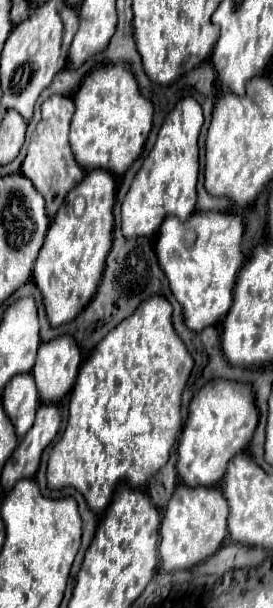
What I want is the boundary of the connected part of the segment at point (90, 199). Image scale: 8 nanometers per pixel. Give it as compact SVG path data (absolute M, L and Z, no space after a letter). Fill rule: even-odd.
M97 168L87 172L81 184L67 194L65 204L51 222L45 244L33 268L33 278L41 290L51 326L71 322L97 292L97 284L101 282L105 258L113 240L113 204L115 180L111 172Z

